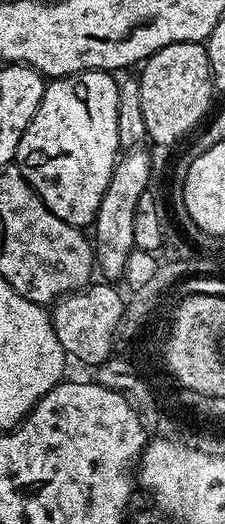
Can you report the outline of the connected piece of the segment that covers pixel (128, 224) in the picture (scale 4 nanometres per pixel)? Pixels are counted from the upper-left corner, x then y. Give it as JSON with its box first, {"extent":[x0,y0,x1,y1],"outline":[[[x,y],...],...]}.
{"extent":[93,147,152,282],"outline":[[[140,147],[127,152],[116,160],[115,170],[109,179],[109,187],[105,187],[105,195],[101,199],[101,207],[97,207],[97,215],[93,226],[93,248],[95,264],[98,272],[104,273],[106,280],[118,282],[124,276],[125,265],[129,263],[129,255],[136,252],[133,239],[133,215],[137,215],[137,199],[152,184],[151,157],[146,148]]]}

